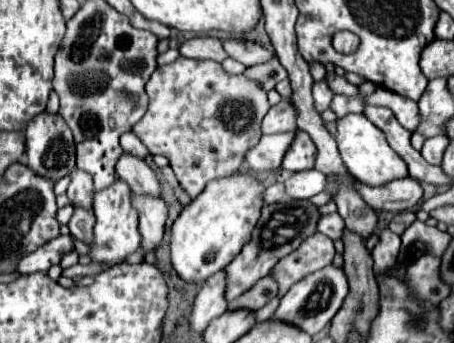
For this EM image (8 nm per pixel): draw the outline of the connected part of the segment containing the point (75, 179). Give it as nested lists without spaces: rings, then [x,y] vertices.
[[[74,169],[70,173],[70,177],[72,177],[72,181],[68,185],[66,195],[78,207],[86,207],[86,209],[92,207],[92,197],[90,197],[90,193],[92,193],[92,179],[90,179],[90,175],[86,175],[86,171],[82,171],[82,169]]]

